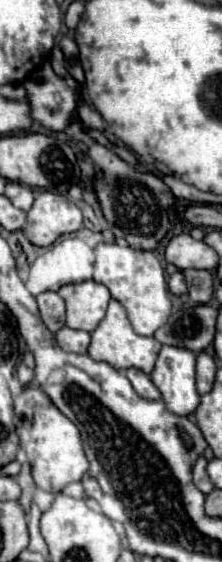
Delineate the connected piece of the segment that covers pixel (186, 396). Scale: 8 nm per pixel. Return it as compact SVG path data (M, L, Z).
M162 345L156 367L150 373L154 385L162 393L162 401L176 415L190 415L200 403L200 395L194 383L194 365L194 351Z

